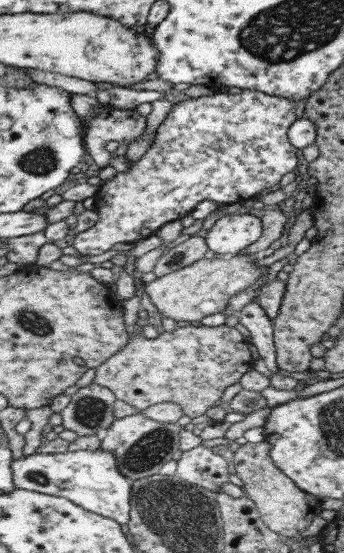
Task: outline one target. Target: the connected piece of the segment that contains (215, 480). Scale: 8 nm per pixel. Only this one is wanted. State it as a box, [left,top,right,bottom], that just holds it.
[176,445,229,492]

